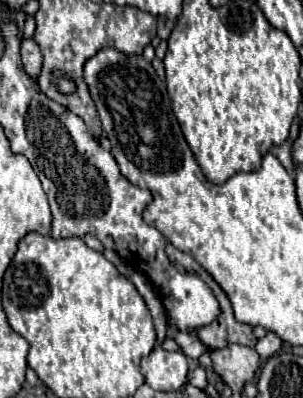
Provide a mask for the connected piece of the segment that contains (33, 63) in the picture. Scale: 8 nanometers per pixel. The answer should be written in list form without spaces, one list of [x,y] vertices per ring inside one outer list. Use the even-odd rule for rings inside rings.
[[[34,38],[22,40],[20,56],[22,56],[22,64],[24,64],[24,70],[28,72],[28,76],[36,78],[42,68],[42,52],[40,52],[40,46],[34,42]]]

